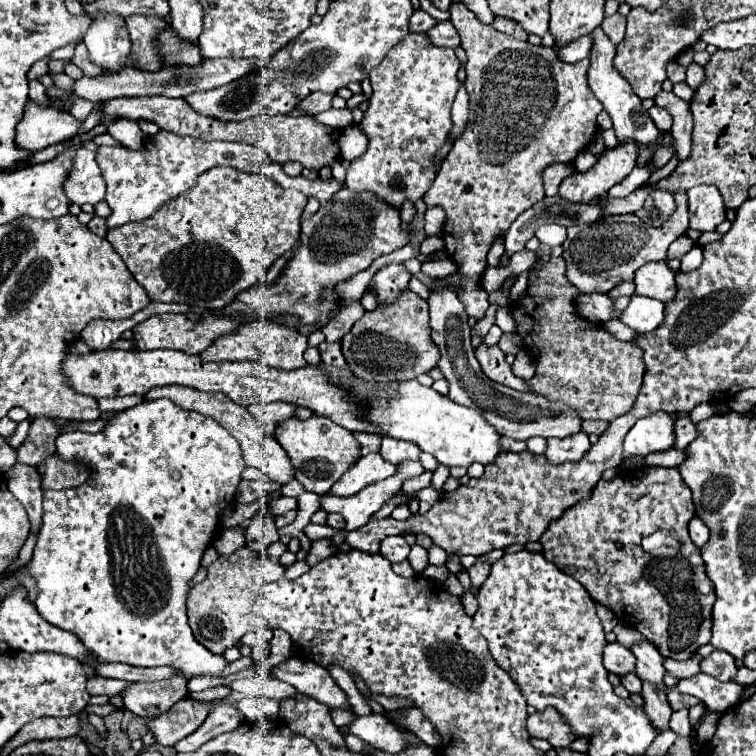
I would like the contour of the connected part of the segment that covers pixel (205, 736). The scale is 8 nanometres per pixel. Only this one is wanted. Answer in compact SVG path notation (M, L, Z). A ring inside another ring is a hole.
M221 705L217 707L213 713L209 713L209 717L205 719L205 723L189 737L181 739L175 749L179 753L189 753L189 751L197 751L203 743L207 743L209 739L229 733L235 727L239 727L244 722L243 715L237 713L237 709L233 709L231 705Z

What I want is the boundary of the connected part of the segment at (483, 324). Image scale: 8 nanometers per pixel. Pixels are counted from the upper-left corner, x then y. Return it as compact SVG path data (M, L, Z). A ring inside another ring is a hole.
M496 304L489 306L483 319L476 322L471 328L471 345L473 348L477 348L485 335L487 335L489 329L495 323L495 315L500 307Z

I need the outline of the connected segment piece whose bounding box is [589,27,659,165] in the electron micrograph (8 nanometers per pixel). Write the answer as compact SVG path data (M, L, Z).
M597 27L593 31L593 39L595 45L591 49L591 67L589 67L589 87L595 93L595 97L601 101L603 109L609 113L609 117L613 119L613 129L619 141L637 141L641 143L641 151L639 151L639 165L645 165L651 155L653 155L653 143L659 139L659 131L657 125L653 123L653 119L649 117L647 109L643 107L641 99L635 95L635 91L629 87L629 81L613 67L613 55L615 55L615 45L609 41L609 37L601 31L601 27Z

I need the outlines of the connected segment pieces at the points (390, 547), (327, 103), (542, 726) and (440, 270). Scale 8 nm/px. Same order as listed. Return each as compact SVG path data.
M389 535L381 541L381 551L379 551L385 559L389 559L391 563L399 563L405 561L409 555L409 545L405 543L403 535Z
M313 93L313 95L305 97L305 99L297 105L297 109L305 111L305 113L309 113L309 115L317 115L317 113L321 113L321 111L331 109L331 99L333 99L333 95L329 95L329 93Z
M551 707L529 715L527 731L531 737L545 739L553 747L569 747L569 743L575 739L569 725L565 723L565 719Z
M446 258L437 261L427 261L422 263L421 271L430 277L446 277L457 270L457 265L451 259Z

